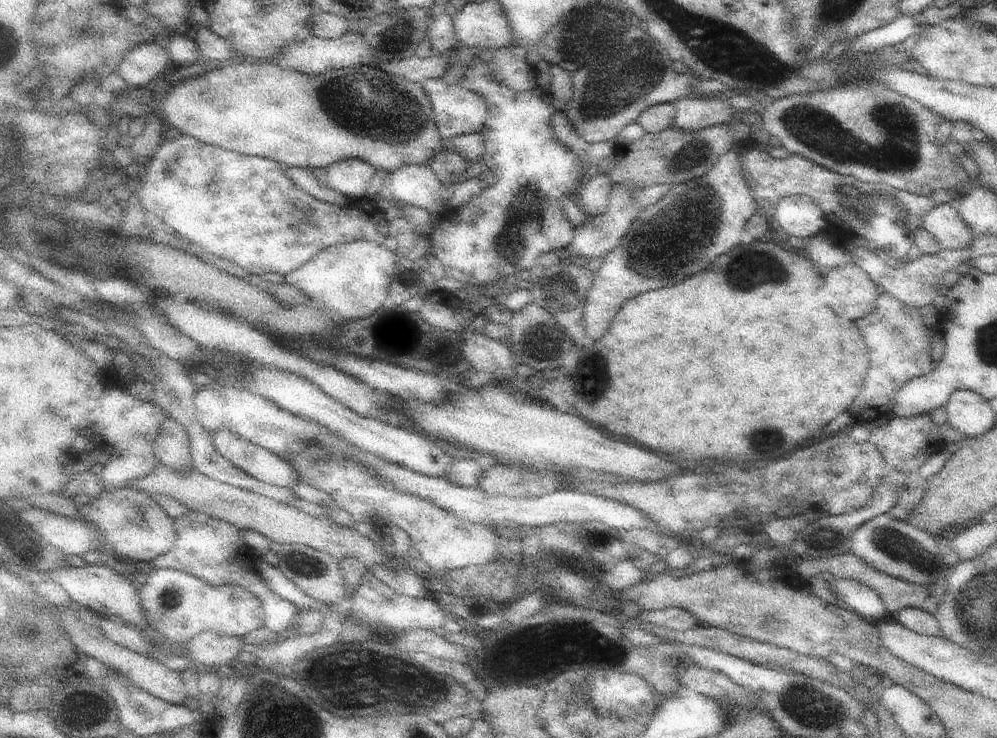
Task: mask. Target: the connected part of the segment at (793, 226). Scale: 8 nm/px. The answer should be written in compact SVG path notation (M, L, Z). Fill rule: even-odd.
M790 195L778 203L772 223L783 228L794 242L803 242L826 230L828 221L821 204L811 196Z

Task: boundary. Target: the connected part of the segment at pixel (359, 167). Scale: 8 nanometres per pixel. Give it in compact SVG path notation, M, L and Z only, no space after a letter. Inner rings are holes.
M344 159L330 163L326 170L325 185L354 201L365 198L366 190L377 173L370 164L358 159Z

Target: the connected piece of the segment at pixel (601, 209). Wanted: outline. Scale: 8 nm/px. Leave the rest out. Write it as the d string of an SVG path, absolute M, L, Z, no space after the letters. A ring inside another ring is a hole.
M605 170L598 172L578 190L577 202L580 208L588 216L603 215L607 211L614 185Z

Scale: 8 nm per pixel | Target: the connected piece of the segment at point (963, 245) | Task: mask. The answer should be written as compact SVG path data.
M942 203L932 208L922 227L933 234L944 249L970 250L976 238L970 225L959 213L956 203Z

